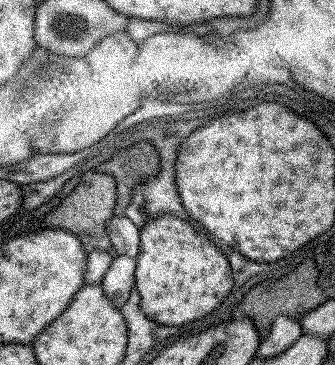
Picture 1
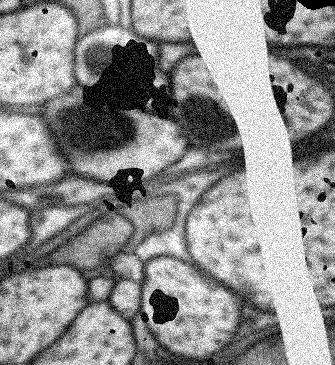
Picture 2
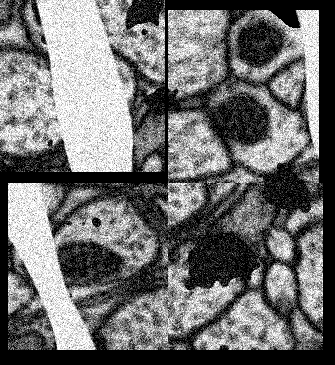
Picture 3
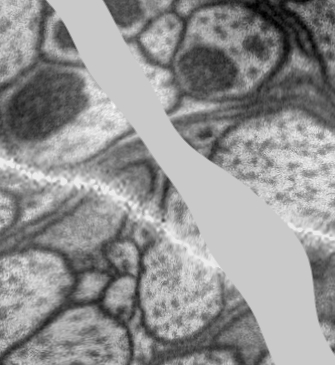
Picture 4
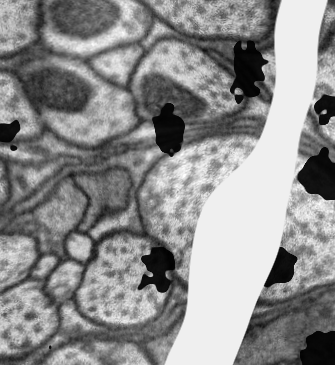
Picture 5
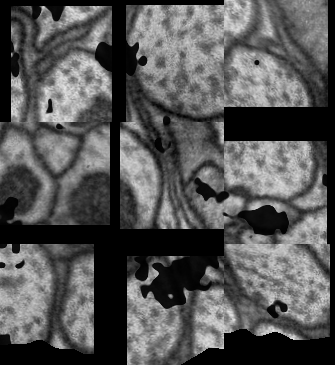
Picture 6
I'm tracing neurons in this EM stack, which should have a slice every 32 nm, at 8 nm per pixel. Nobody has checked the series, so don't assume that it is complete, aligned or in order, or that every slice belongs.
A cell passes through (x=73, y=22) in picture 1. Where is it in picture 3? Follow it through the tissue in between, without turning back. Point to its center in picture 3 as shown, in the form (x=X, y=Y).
(x=264, y=41)

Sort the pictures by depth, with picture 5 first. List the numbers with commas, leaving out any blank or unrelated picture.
5, 3, 6, 2, 4, 1

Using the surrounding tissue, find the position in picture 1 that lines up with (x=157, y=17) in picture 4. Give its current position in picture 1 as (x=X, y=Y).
(x=109, y=39)

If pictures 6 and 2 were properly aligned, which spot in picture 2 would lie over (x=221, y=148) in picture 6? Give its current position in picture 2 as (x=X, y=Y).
(x=145, y=240)

